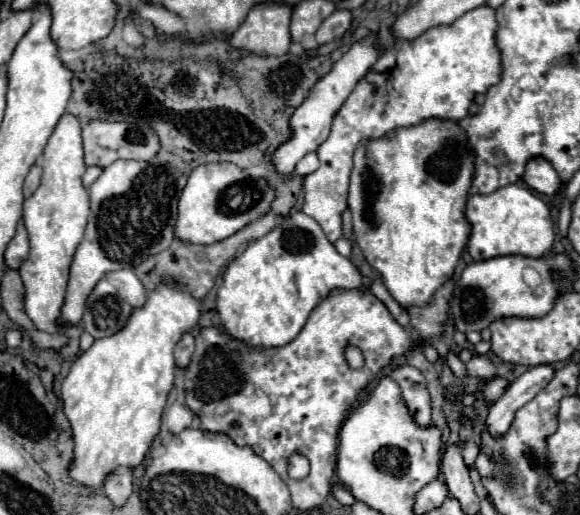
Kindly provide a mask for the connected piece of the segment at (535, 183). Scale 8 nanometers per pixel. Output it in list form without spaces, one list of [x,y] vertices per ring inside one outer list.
[[[533,158],[527,162],[523,182],[539,194],[553,196],[561,188],[561,180],[553,166],[545,158]]]

